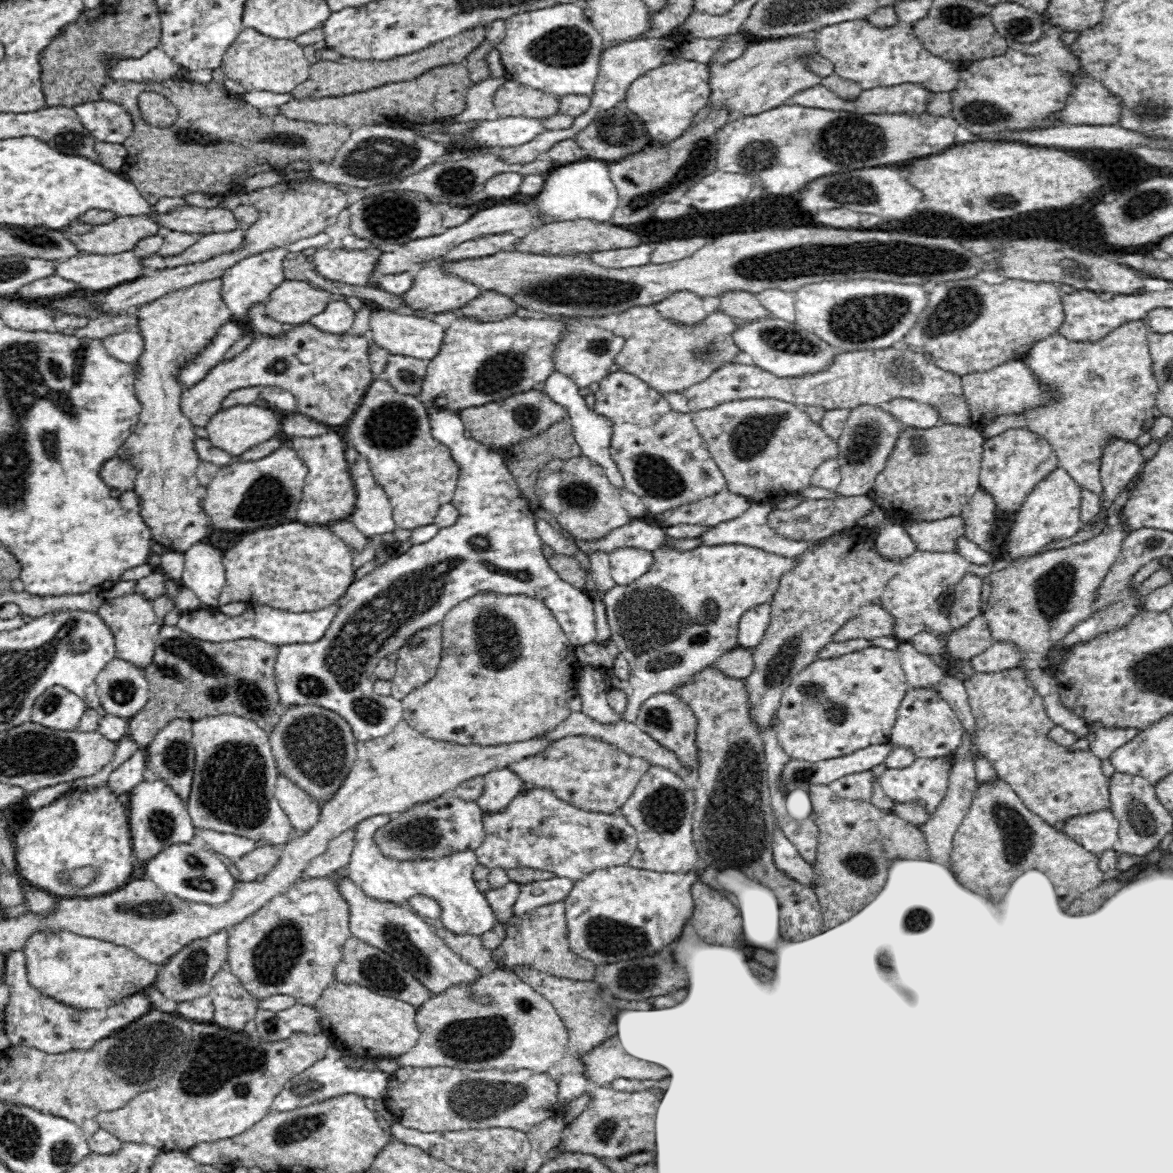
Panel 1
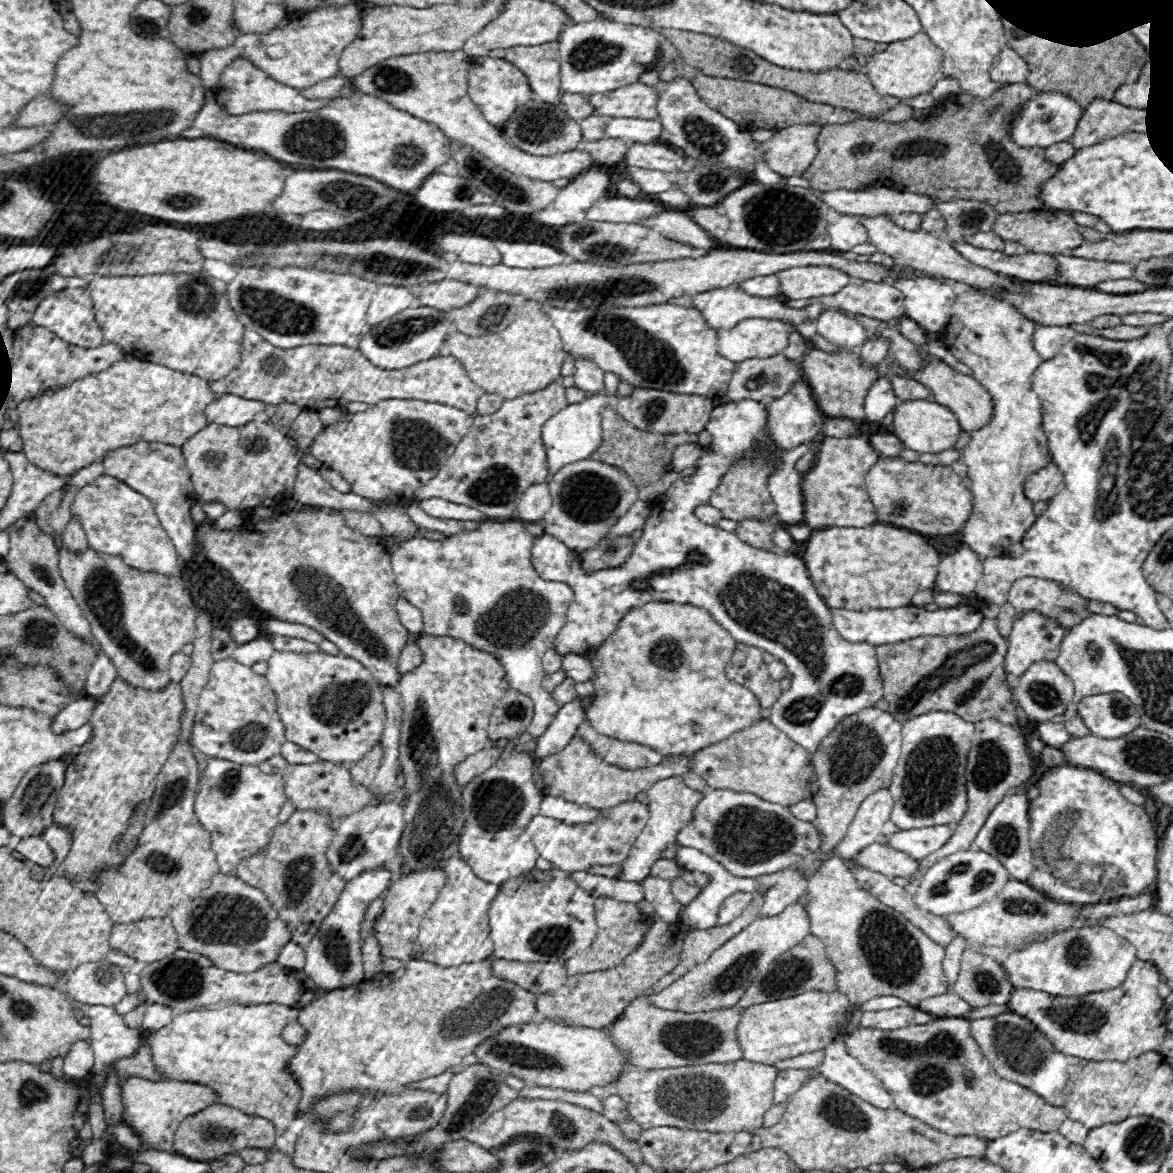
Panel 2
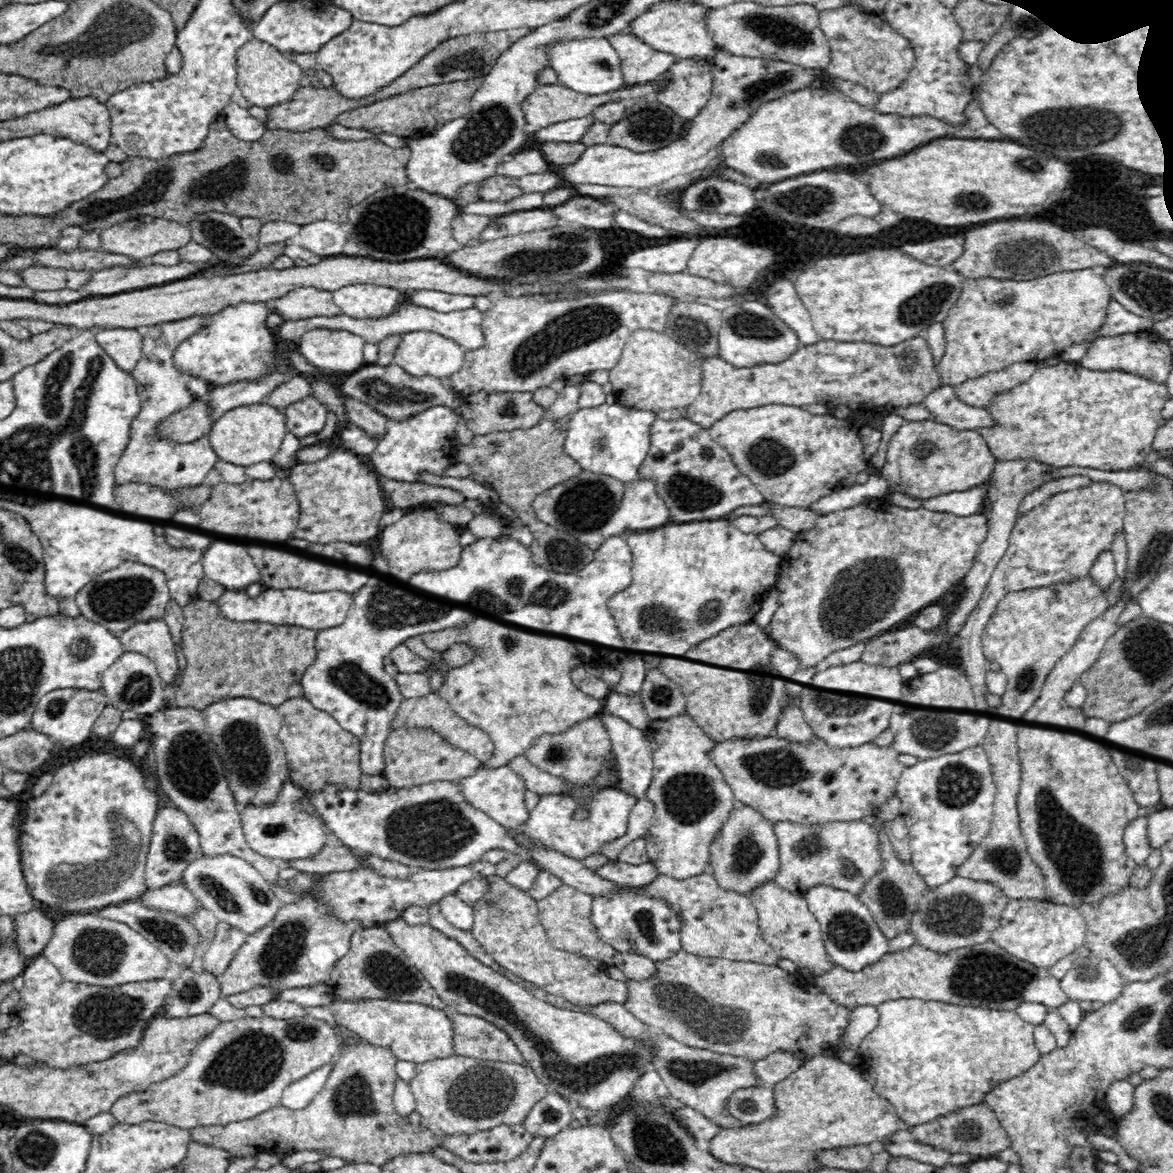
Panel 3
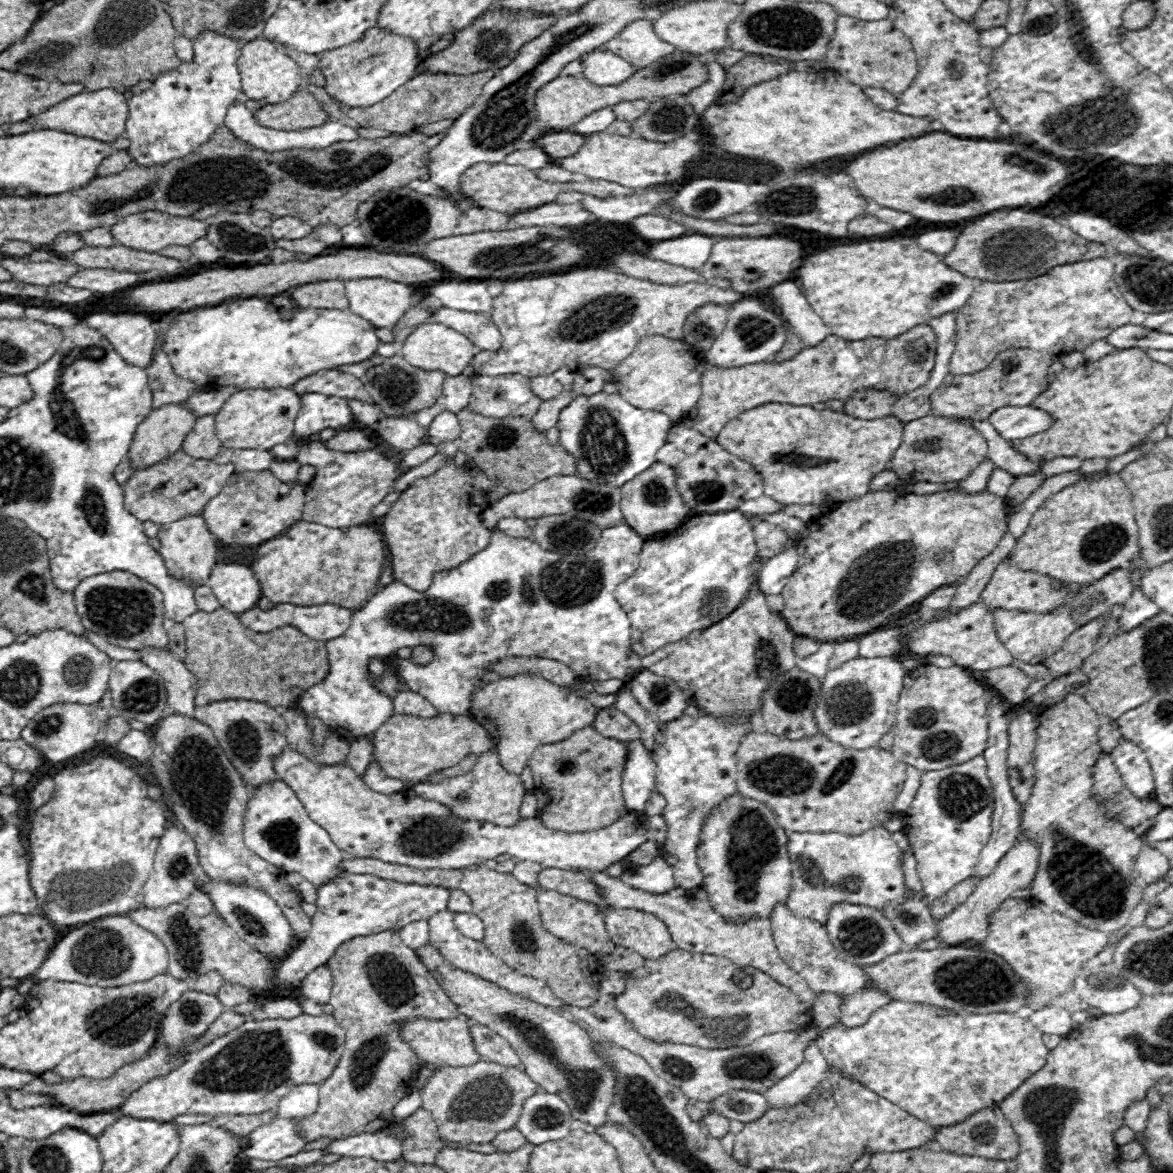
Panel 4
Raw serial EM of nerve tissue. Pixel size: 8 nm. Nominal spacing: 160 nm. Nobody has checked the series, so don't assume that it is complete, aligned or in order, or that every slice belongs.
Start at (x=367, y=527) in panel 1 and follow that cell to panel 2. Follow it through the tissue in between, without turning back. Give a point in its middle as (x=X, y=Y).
(x=765, y=601)

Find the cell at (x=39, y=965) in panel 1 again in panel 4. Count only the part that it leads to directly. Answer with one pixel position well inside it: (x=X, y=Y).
(x=112, y=952)

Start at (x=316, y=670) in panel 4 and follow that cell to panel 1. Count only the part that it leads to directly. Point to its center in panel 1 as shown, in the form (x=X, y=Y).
(x=191, y=679)

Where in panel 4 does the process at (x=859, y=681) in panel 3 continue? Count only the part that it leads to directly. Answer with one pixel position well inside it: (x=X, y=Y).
(x=858, y=702)

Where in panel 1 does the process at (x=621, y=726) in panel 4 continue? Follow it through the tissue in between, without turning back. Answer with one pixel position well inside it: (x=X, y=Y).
(x=686, y=612)

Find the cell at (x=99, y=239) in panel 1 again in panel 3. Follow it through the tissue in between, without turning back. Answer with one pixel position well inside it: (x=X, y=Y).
(x=140, y=238)

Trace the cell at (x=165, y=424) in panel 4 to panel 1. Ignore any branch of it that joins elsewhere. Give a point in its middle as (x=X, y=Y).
(x=330, y=375)

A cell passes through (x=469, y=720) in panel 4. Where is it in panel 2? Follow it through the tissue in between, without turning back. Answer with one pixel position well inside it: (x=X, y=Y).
(x=574, y=774)

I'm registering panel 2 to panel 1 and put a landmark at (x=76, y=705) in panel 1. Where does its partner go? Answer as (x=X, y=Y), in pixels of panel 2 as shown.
(x=1096, y=705)

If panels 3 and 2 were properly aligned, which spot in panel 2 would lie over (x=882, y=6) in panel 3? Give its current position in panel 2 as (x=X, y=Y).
(x=290, y=4)

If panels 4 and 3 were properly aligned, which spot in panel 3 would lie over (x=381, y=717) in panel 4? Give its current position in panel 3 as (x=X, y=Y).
(x=383, y=707)

